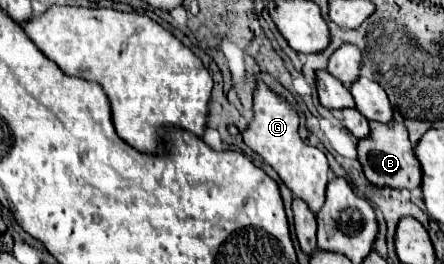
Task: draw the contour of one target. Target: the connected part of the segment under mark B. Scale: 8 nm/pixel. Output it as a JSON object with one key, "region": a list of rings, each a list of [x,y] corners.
{"region":[[[371,122],[371,136],[367,140],[359,140],[359,162],[365,170],[365,176],[375,186],[389,188],[421,188],[421,164],[413,154],[413,144],[409,142],[409,134],[405,126],[399,122],[379,124]]]}

